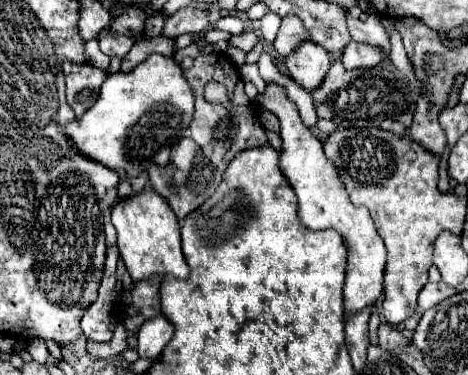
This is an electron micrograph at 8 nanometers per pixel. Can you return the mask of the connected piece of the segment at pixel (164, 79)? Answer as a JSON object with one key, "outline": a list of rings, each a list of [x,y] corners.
{"outline":[[[151,55],[147,61],[139,63],[129,73],[113,73],[101,85],[101,95],[91,109],[85,111],[81,119],[71,121],[65,127],[65,133],[71,137],[75,147],[87,157],[115,169],[125,171],[129,177],[137,177],[143,171],[143,159],[165,165],[169,161],[171,147],[183,137],[195,113],[195,97],[187,79],[183,79],[183,69],[173,57]]]}

